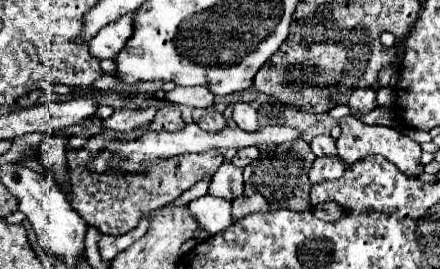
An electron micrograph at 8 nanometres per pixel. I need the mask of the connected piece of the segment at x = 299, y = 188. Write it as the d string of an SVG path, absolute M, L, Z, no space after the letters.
M300 142L300 146L294 146L290 150L286 150L286 156L282 158L274 158L274 156L262 156L258 160L254 160L254 164L248 164L244 168L244 194L232 200L232 218L240 220L242 216L254 214L254 212L276 212L278 208L288 208L292 212L312 212L316 208L312 208L310 204L310 180L308 180L308 172L312 168L314 162L314 152L310 150L310 146L306 142Z

